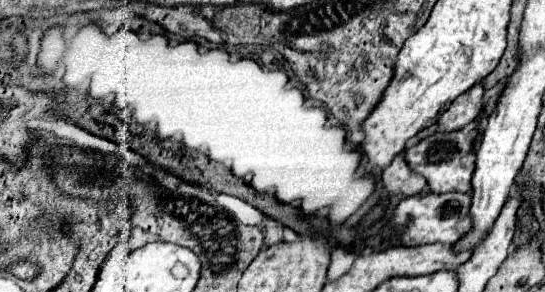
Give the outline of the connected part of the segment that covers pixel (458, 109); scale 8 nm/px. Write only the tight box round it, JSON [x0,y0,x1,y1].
[437,84,483,132]

